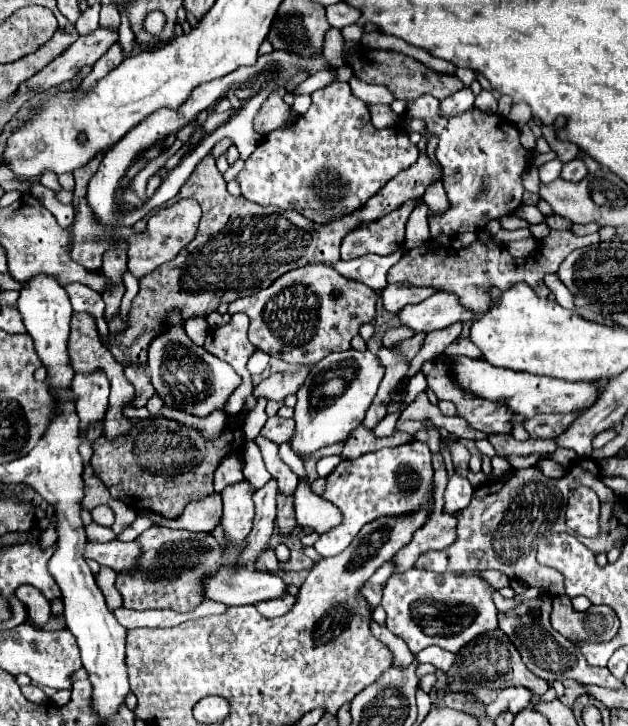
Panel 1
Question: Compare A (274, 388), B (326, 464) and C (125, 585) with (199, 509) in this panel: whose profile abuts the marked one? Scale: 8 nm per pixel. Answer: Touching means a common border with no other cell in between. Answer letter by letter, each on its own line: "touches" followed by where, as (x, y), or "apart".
A: apart
B: apart
C: touches (182, 528)

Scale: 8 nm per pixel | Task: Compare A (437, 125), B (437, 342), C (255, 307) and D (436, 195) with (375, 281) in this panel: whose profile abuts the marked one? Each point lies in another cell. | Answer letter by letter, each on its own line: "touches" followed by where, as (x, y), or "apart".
A: apart
B: apart
C: touches (355, 280)
D: apart

